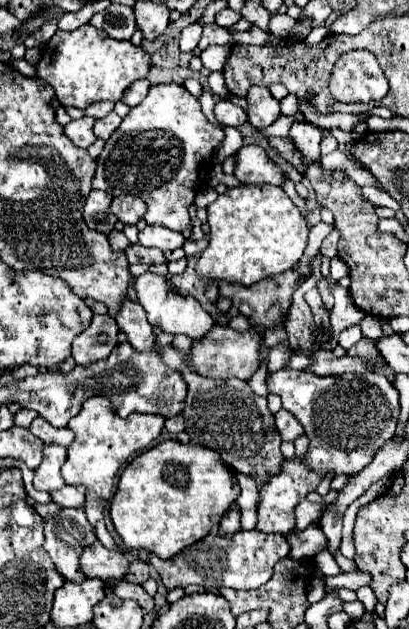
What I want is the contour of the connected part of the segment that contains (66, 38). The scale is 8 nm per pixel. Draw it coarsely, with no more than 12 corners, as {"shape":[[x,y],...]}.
{"shape":[[85,24],[35,68],[61,106],[121,100],[151,56]]}

